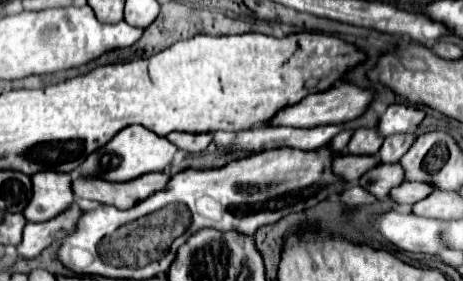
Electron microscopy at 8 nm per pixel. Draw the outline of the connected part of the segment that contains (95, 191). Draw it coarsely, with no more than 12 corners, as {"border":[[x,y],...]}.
{"border":[[165,173],[123,183],[75,175],[77,197],[129,209],[163,189]]}

